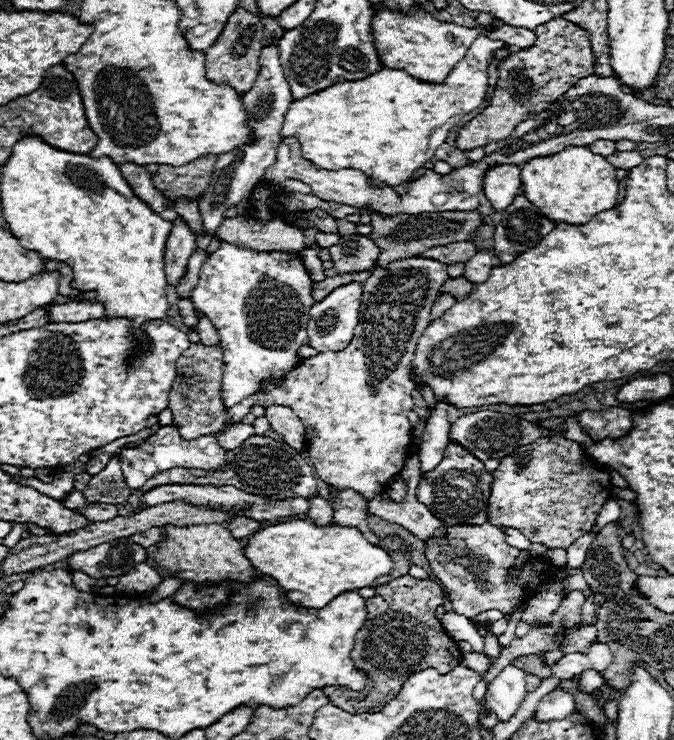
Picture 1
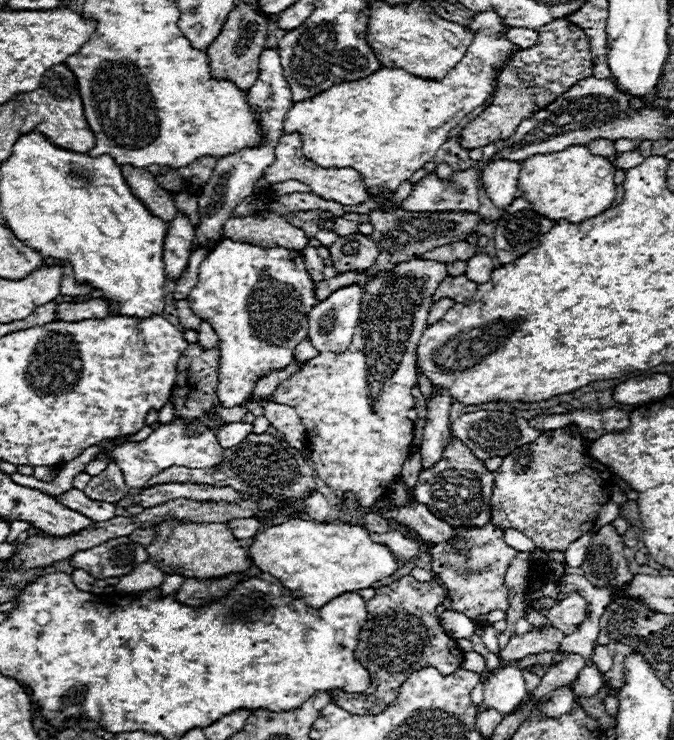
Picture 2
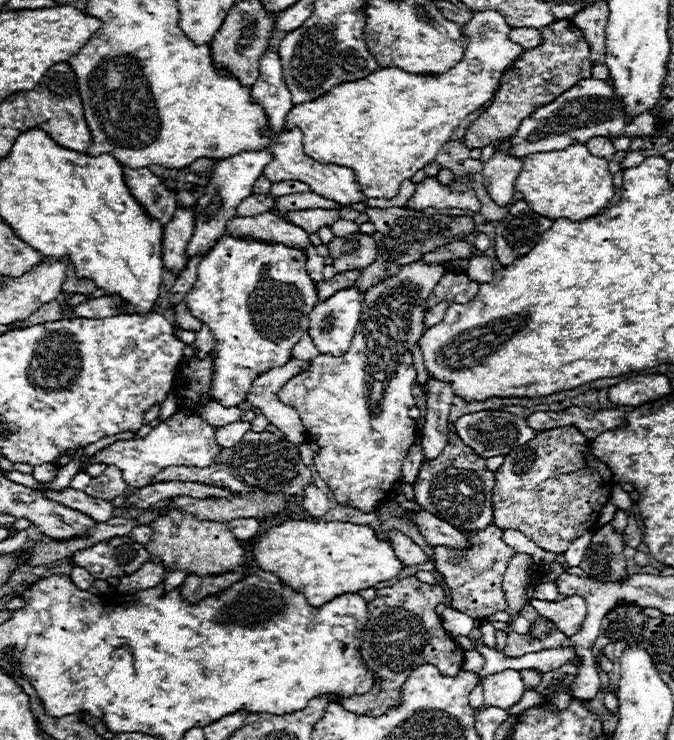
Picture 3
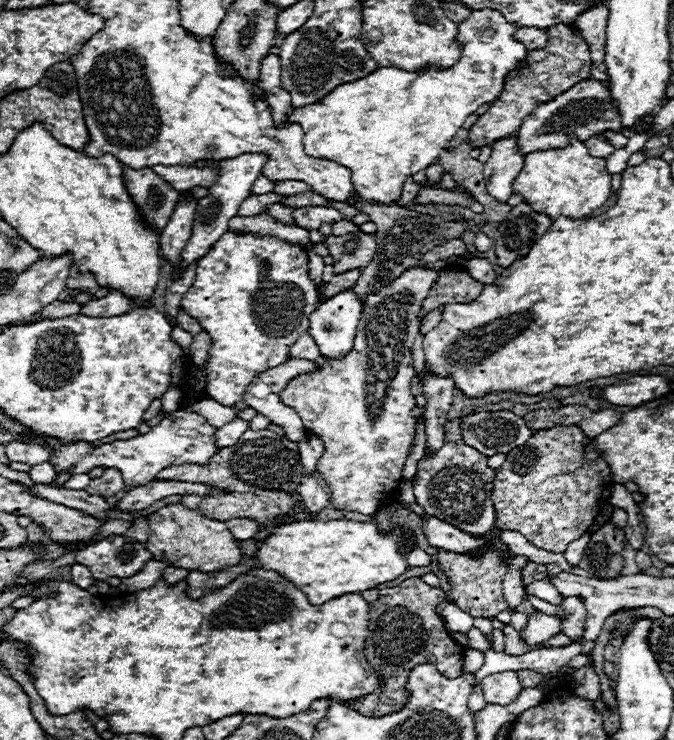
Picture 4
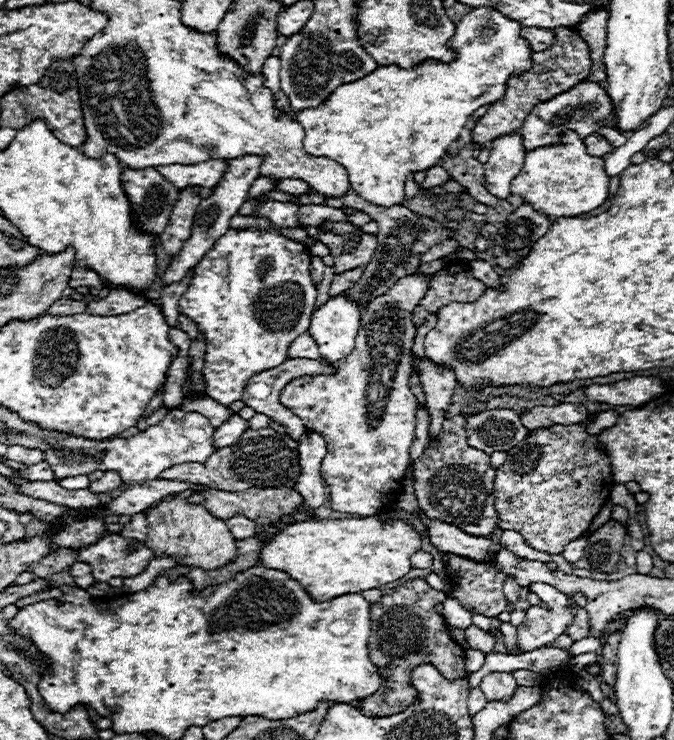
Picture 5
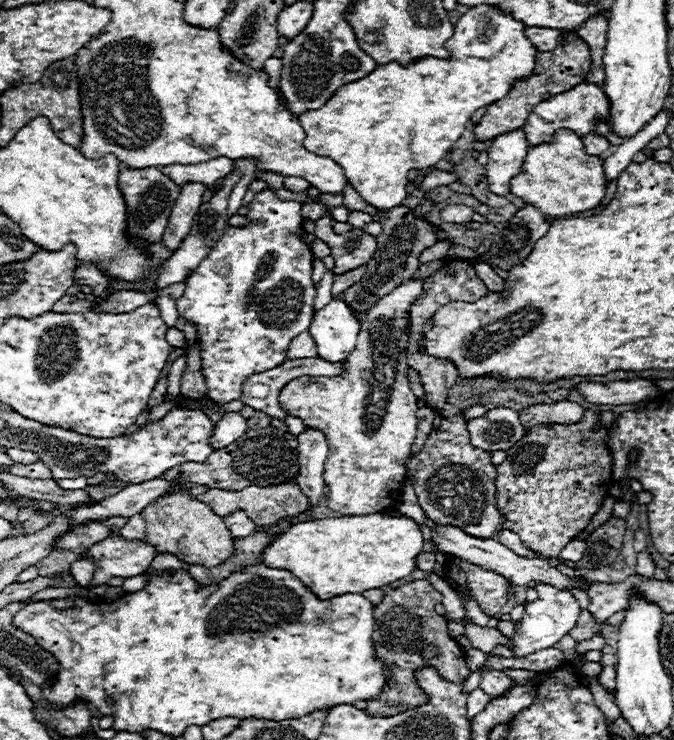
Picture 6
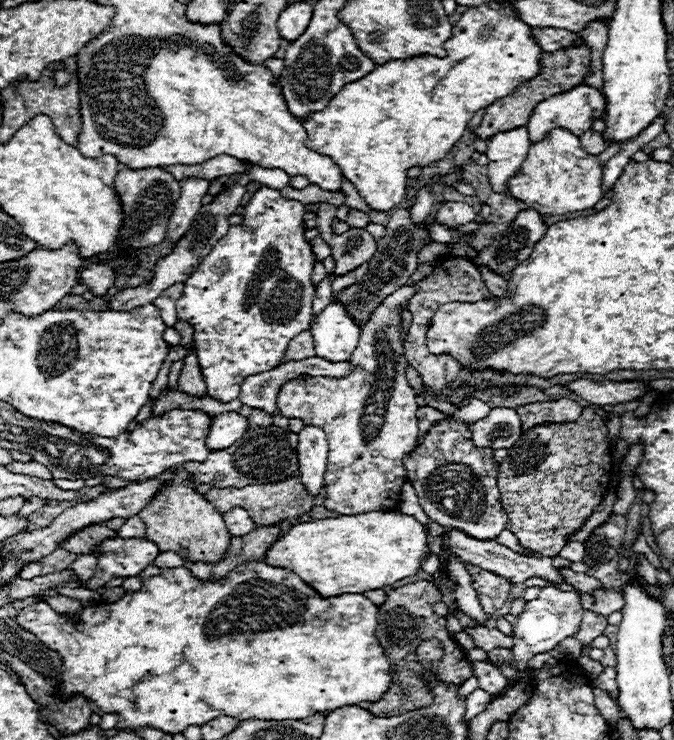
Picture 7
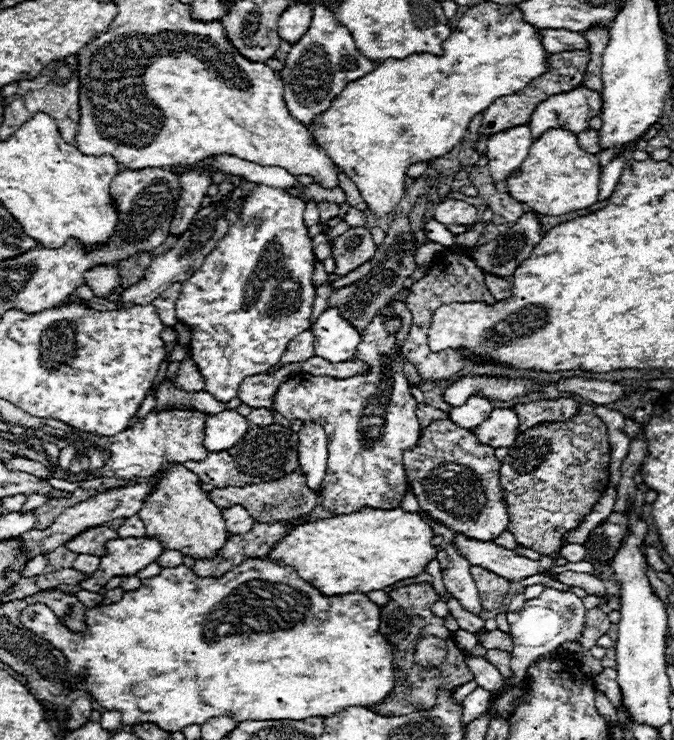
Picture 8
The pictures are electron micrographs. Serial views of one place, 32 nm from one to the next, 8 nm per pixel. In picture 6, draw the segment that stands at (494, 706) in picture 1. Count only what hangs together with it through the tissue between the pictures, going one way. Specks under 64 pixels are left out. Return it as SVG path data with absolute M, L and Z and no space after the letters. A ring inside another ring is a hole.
M498 670L484 672L484 674L482 674L482 680L480 680L480 688L490 696L490 700L508 696L508 692L510 692L514 686L516 686L514 680L512 680L510 676L506 676L504 672L498 672Z

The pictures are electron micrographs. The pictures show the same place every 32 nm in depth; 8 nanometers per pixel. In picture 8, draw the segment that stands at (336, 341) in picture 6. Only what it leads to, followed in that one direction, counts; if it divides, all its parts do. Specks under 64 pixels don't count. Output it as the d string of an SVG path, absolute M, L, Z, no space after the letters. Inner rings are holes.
M340 308L324 310L310 330L316 356L328 362L350 360L360 344L360 332L342 316Z

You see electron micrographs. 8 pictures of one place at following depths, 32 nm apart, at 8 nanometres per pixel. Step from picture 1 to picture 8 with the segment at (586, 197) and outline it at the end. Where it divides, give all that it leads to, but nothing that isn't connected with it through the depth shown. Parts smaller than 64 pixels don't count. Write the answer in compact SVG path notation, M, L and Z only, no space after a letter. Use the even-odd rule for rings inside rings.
M552 128L532 144L530 154L524 164L520 164L520 170L506 180L506 188L512 198L528 204L534 212L544 216L560 216L590 208L598 202L600 174L602 168L598 158L580 148L576 134L562 128Z

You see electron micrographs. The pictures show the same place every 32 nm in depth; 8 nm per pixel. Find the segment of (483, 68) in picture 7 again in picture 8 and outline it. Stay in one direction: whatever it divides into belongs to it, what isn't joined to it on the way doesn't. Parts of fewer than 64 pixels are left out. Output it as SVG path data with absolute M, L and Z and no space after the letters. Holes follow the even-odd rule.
M482 2L468 8L468 12L452 28L452 36L442 44L444 56L416 54L406 60L386 60L368 76L346 84L346 88L332 100L324 114L318 114L308 132L314 142L334 160L348 178L358 186L364 202L376 216L392 212L404 196L404 172L416 162L432 162L442 158L456 146L468 130L470 120L486 110L496 98L510 96L524 88L530 80L546 70L546 50L540 44L536 28L522 20L514 4L500 6Z

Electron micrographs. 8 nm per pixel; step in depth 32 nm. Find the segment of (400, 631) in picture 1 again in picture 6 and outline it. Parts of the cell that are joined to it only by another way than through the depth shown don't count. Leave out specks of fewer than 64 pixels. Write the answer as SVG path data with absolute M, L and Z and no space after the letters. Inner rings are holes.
M416 580L394 590L386 590L384 600L374 606L376 624L374 624L372 644L376 648L376 658L382 660L382 664L386 666L384 674L388 680L386 680L384 690L376 698L366 700L366 708L364 708L366 714L378 716L378 718L392 716L392 714L406 712L408 708L414 708L418 704L424 704L426 698L422 690L418 688L418 684L414 682L416 668L436 666L440 676L450 682L466 680L470 676L464 650L458 646L458 642L450 638L448 628L446 628L446 618L434 612L436 602L442 602L442 598L444 598L442 592L434 590L428 580ZM424 644L434 644L438 656L424 660L420 654Z

